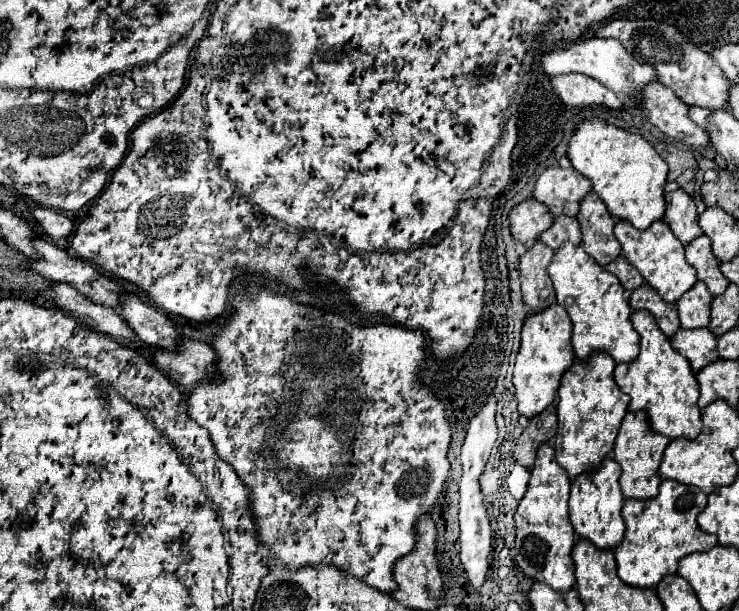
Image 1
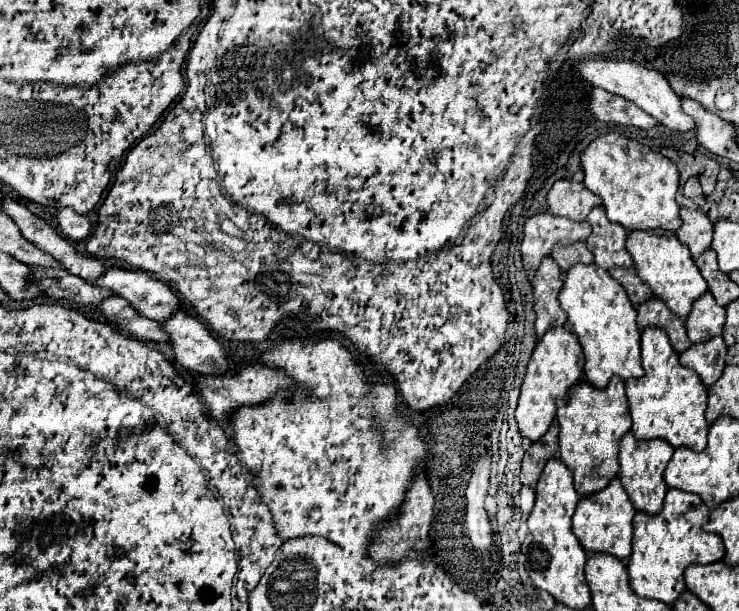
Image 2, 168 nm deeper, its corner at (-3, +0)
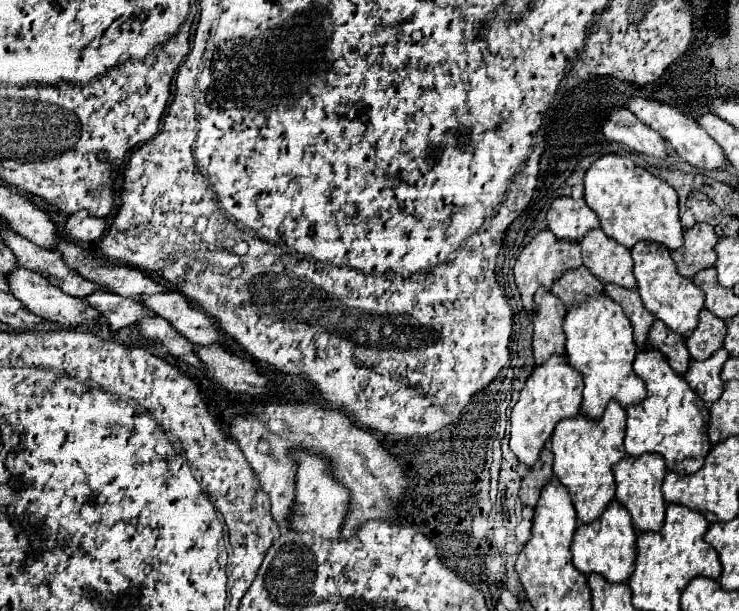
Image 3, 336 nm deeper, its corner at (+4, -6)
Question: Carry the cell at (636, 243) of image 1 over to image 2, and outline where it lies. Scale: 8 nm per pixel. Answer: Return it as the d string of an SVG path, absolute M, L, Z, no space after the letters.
M645 230L645 232L631 232L627 236L627 250L635 260L635 270L639 278L651 286L655 296L667 304L667 308L679 316L687 318L691 312L693 302L707 292L707 282L699 274L687 246L683 246L673 232L659 232L659 230Z

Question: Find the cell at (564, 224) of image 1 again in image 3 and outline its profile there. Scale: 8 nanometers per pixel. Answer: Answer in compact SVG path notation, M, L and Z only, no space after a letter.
M580 266L580 268L572 268L572 272L564 272L564 276L560 276L560 280L556 280L556 284L552 284L550 290L552 294L560 296L566 306L570 306L574 302L574 294L594 296L604 292L604 284L596 280L596 276L588 272L588 268Z

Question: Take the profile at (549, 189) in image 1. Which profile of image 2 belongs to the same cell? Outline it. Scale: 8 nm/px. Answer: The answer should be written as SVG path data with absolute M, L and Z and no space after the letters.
M557 180L547 196L549 212L555 216L565 216L575 222L583 222L591 208L601 204L601 198L591 194L585 184L571 180Z

